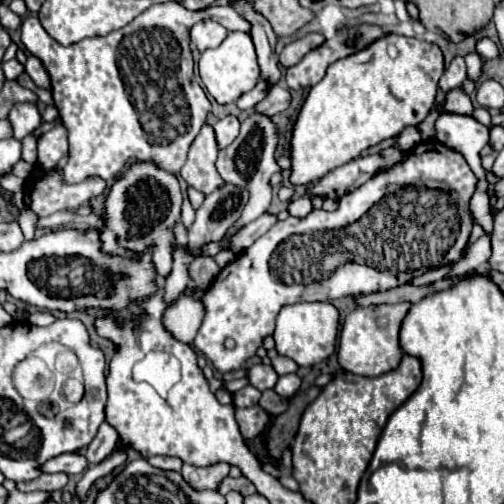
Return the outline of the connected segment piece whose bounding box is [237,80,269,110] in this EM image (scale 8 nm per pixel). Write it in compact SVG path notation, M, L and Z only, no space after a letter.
M259 80L257 86L253 90L249 90L247 94L243 94L239 100L237 100L237 106L241 110L251 110L257 102L261 102L269 92L269 82L267 80Z

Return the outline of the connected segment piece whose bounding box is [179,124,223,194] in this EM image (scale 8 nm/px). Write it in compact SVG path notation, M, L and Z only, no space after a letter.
M203 126L197 138L191 144L187 162L181 168L183 180L191 186L197 188L199 192L213 192L217 186L221 186L221 176L215 170L215 160L217 160L217 142L211 126Z

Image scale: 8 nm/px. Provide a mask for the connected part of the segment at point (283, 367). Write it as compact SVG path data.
M277 356L277 358L273 358L273 360L271 360L271 366L273 366L273 370L275 370L279 376L296 373L297 368L299 368L291 358L285 358L285 356Z

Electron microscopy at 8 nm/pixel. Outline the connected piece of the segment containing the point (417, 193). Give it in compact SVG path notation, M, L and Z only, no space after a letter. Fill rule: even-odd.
M427 140L427 142L421 142L419 146L415 146L405 156L405 160L393 164L387 170L377 172L373 178L369 178L355 192L345 194L339 202L339 210L335 210L335 212L313 210L303 220L289 216L287 220L277 222L267 234L263 234L259 240L255 240L255 244L251 248L247 248L241 256L237 256L233 260L233 264L223 268L223 276L219 274L217 280L209 286L209 290L203 296L203 306L205 306L207 314L205 314L205 320L203 320L195 340L193 340L193 346L199 352L203 352L207 356L207 360L219 372L231 372L231 370L243 368L245 360L251 358L255 354L255 350L261 346L261 340L265 336L273 334L275 318L279 314L279 308L285 304L315 302L315 300L325 302L325 300L343 298L343 296L387 291L409 282L415 276L421 276L427 270L441 268L443 264L461 262L465 256L465 246L471 236L471 228L473 228L473 216L469 210L469 202L475 194L477 182L479 182L477 176L473 174L473 170L469 168L469 164L465 162L465 158L459 152L445 148L437 140ZM395 188L401 188L401 192L397 192L397 196L385 196L387 192L391 192ZM331 232L337 232L337 238L333 242L329 242ZM225 338L233 338L237 342L233 350L225 348L225 344L223 344Z

